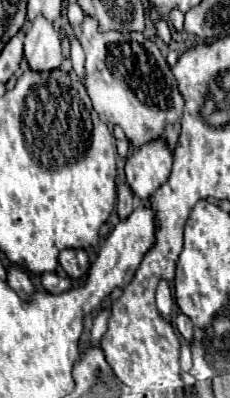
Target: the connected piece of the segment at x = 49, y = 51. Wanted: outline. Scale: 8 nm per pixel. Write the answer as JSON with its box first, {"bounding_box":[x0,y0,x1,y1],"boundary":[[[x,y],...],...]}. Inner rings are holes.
{"bounding_box":[24,16,64,72],"boundary":[[[38,16],[26,28],[24,58],[34,72],[58,70],[64,60],[60,52],[60,36],[54,30],[52,22],[48,22],[44,16]]]}

